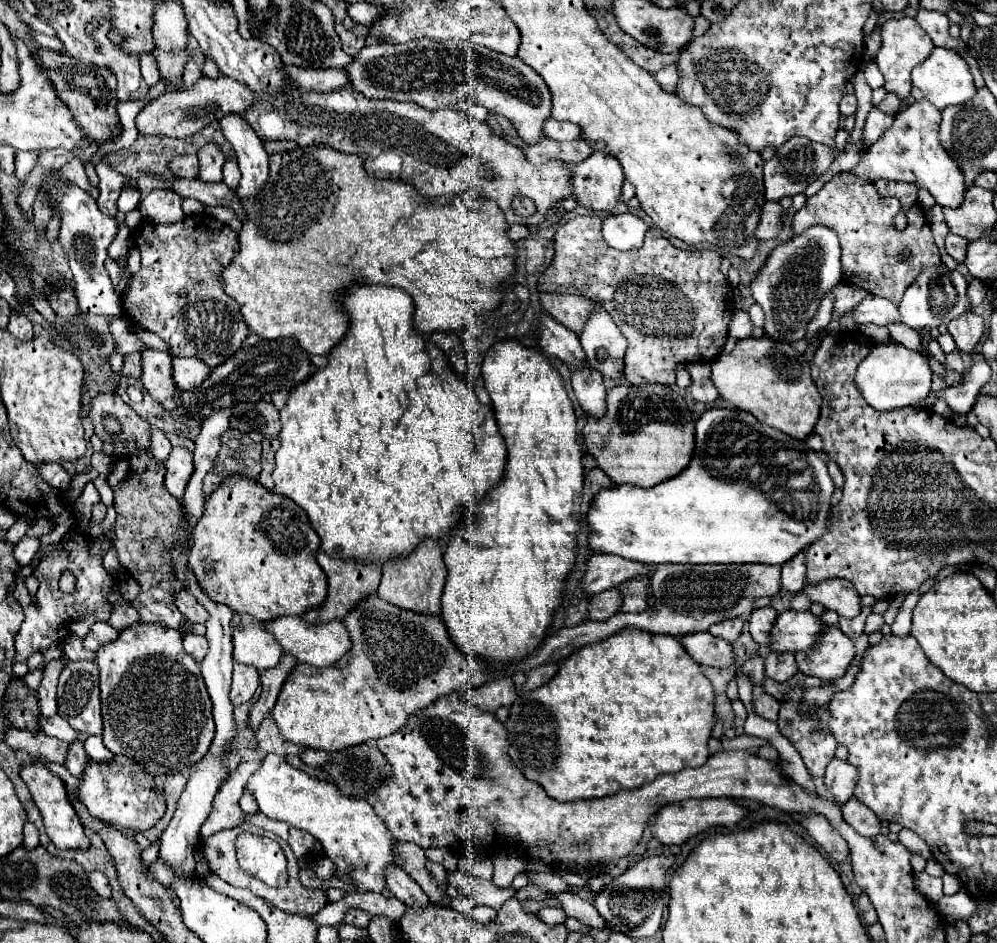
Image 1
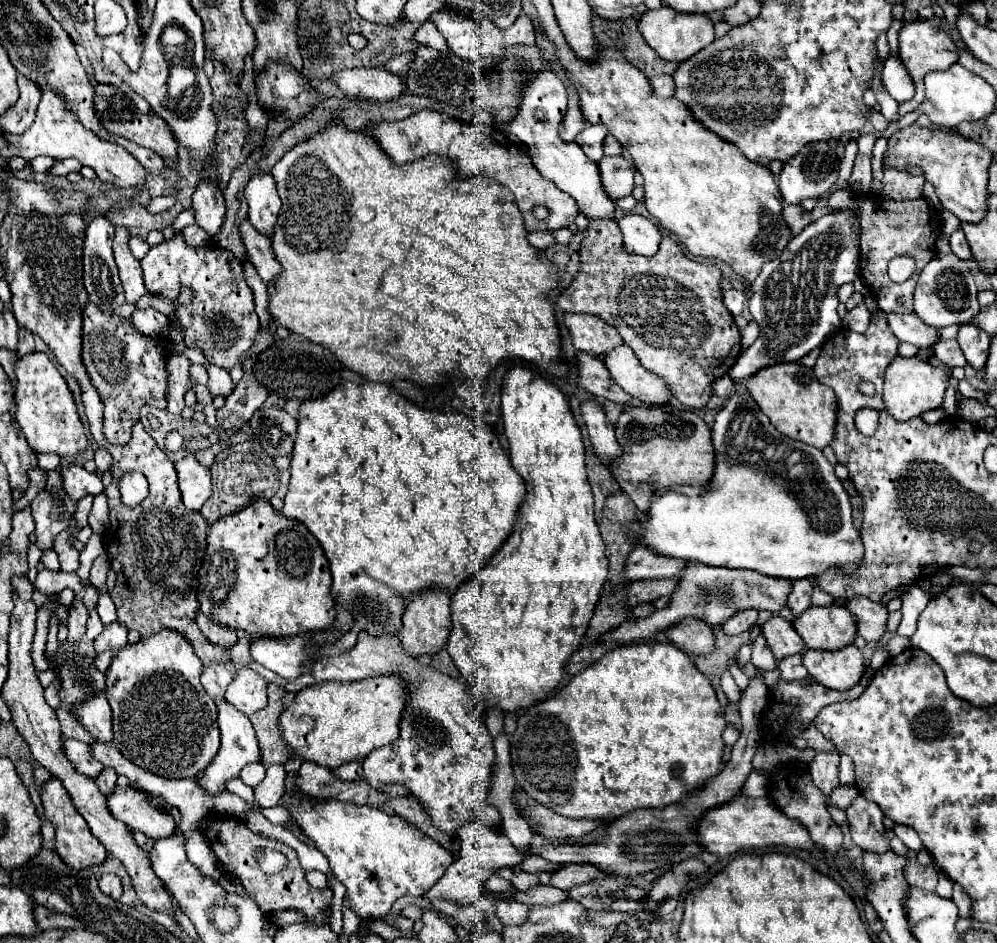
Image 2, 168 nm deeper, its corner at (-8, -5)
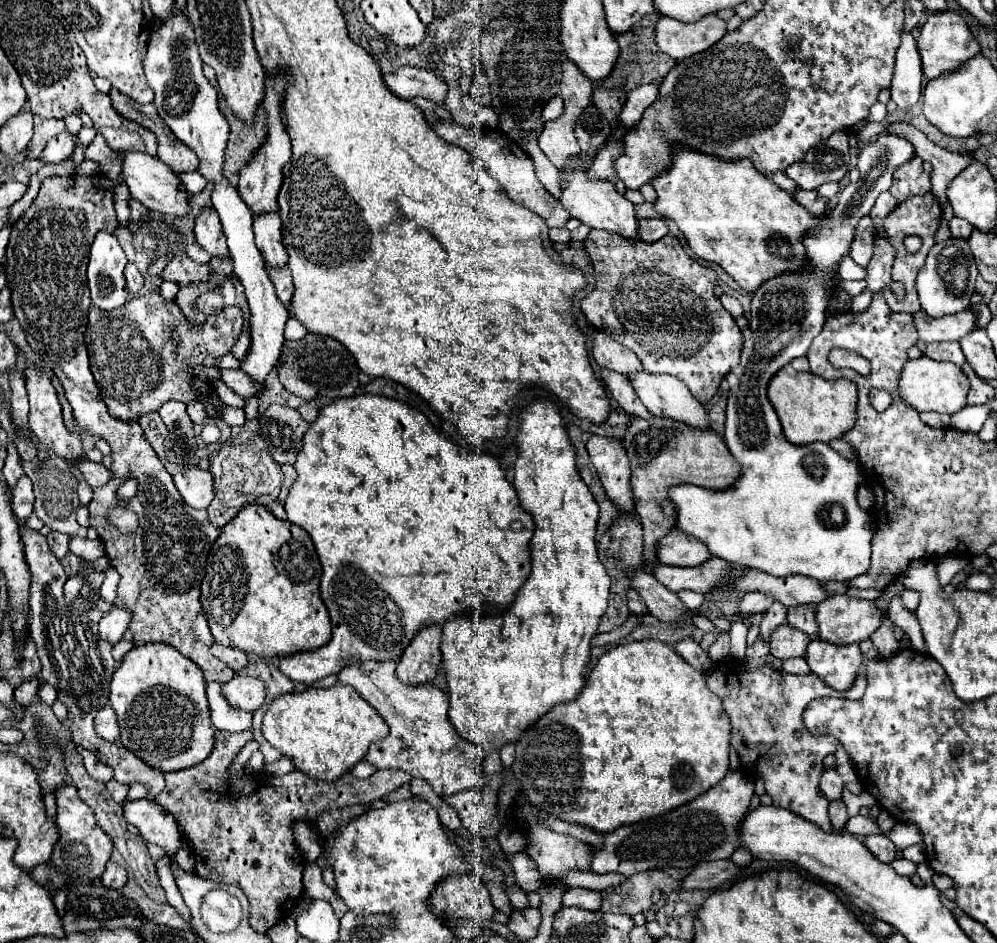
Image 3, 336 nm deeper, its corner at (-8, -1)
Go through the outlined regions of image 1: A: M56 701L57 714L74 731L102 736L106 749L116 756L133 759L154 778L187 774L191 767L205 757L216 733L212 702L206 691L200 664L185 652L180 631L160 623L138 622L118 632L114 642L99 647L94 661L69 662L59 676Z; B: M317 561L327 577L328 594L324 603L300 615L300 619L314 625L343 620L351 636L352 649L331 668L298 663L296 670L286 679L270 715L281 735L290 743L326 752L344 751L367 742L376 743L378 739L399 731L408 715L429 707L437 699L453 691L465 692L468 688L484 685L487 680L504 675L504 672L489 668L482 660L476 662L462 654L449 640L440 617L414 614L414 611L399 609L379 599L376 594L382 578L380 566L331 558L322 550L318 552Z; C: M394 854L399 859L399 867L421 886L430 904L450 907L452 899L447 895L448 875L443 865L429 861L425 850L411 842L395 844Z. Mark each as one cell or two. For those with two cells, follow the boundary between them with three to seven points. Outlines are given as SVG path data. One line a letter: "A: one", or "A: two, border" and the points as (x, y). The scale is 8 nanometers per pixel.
A: two, border (94, 659), (98, 668), (102, 735)
B: two, border (375, 594), (361, 601), (344, 620)
C: one

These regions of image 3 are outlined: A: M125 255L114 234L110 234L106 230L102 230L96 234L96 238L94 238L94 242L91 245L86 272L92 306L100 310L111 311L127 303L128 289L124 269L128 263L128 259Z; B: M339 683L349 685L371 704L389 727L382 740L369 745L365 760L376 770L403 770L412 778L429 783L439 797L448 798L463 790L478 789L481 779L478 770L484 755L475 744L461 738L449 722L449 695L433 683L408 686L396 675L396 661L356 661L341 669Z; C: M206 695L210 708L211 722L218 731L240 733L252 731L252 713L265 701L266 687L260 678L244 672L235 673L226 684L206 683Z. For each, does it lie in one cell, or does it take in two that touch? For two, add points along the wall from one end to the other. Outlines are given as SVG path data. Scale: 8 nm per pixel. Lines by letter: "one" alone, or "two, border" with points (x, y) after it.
A: one
B: one
C: two, border (222, 685), (220, 688), (221, 695), (230, 705), (251, 713)

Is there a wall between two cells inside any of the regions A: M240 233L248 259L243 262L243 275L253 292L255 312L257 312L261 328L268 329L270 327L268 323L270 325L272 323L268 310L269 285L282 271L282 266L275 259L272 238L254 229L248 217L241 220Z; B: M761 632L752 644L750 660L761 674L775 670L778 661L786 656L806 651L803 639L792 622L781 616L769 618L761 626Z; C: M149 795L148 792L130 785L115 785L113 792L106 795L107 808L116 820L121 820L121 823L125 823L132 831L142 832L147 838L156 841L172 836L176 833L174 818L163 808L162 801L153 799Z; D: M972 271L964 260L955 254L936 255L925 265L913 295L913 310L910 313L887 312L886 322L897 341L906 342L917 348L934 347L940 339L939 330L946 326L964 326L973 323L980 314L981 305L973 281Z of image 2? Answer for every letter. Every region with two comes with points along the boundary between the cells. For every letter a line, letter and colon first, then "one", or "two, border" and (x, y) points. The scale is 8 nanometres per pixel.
A: two, border (248, 259), (257, 273), (268, 286)
B: two, border (762, 633), (766, 645), (778, 660)
C: one
D: two, border (913, 312), (925, 323), (938, 330)

